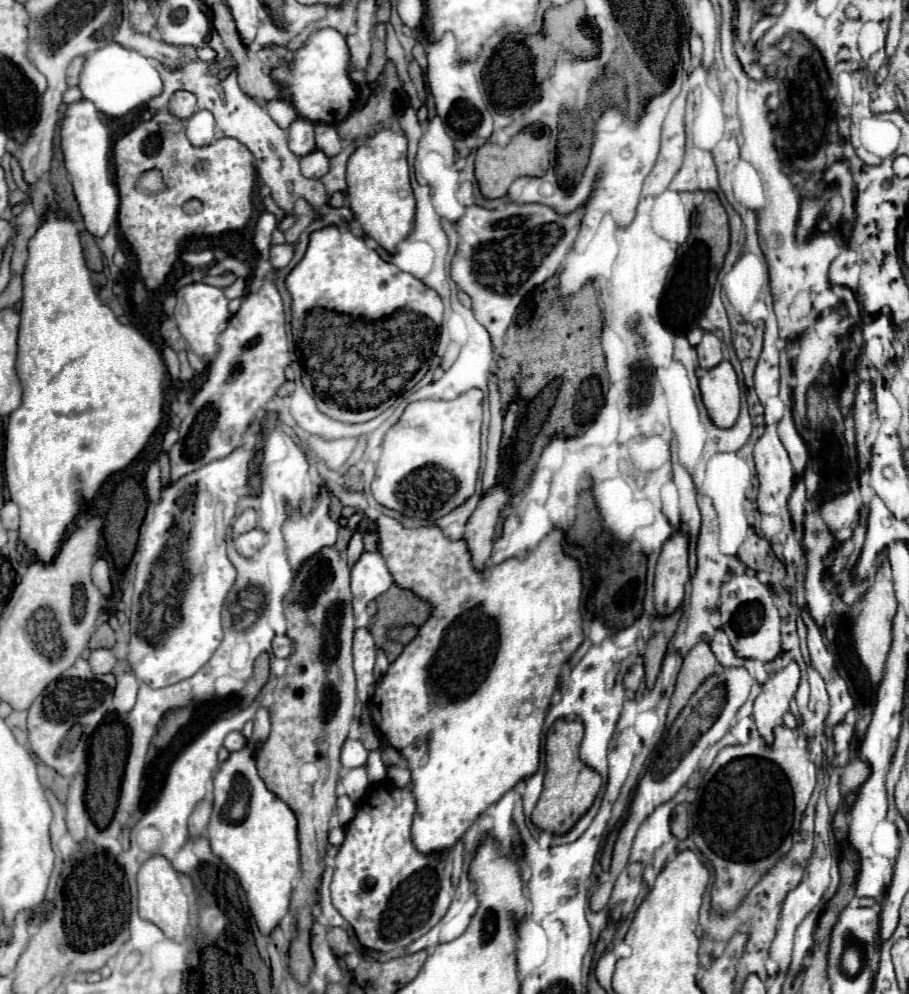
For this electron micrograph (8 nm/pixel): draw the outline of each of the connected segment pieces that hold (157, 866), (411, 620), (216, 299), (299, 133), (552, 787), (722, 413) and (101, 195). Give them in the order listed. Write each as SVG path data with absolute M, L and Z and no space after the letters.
M153 856L147 862L143 862L137 874L137 886L139 886L139 916L145 918L147 922L153 922L167 938L183 942L189 926L189 916L187 916L189 898L183 892L183 886L171 862L163 856Z
M395 584L375 602L379 612L371 618L369 632L373 634L377 648L381 648L387 654L387 660L393 662L399 656L401 648L397 640L391 640L389 630L403 626L421 626L427 620L431 608L413 592L403 590Z
M205 282L183 286L177 292L177 306L175 306L173 318L177 320L177 326L183 334L183 338L187 340L187 344L191 346L191 350L197 356L207 358L217 352L217 336L227 328L227 320L231 318L231 314L227 310L227 302L229 300L225 298L221 288L205 284Z
M297 118L291 122L291 126L289 126L289 148L297 156L303 156L303 154L309 154L315 150L315 142L311 142L313 128L315 128L315 124L311 124L311 120L305 120L305 118Z
M557 720L549 732L545 742L545 784L543 794L533 810L533 822L537 828L551 832L551 834L565 834L573 828L573 824L579 820L581 814L587 812L587 808L593 804L599 788L601 788L601 776L579 758L579 744L583 740L583 722L581 720Z
M723 360L699 378L701 400L717 428L733 428L739 416L739 384L733 366Z
M89 100L67 106L61 126L61 148L65 154L65 168L71 176L83 226L95 238L103 238L109 228L117 224L119 192L109 174L109 130L101 122L101 114Z

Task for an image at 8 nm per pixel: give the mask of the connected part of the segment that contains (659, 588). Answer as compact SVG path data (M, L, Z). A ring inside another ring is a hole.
M675 532L661 550L655 570L655 604L657 616L665 618L681 608L685 582L689 580L687 570L687 534Z

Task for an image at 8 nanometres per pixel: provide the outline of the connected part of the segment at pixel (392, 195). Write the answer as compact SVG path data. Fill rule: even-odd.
M381 128L369 136L347 162L347 184L349 206L365 234L375 238L385 250L395 252L395 246L411 232L411 220L415 216L405 134L401 130Z

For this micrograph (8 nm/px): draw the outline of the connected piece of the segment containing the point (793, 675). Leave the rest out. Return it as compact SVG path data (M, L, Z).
M789 662L789 666L773 674L761 686L761 694L755 698L753 720L767 744L773 744L773 730L783 724L783 714L789 710L789 702L793 700L797 686L799 666L795 662Z

